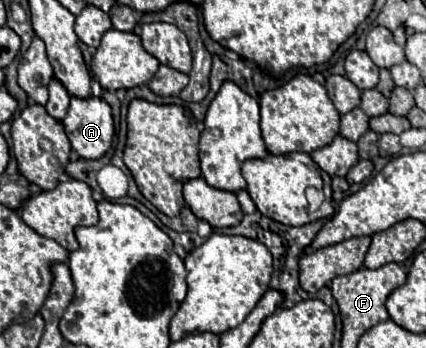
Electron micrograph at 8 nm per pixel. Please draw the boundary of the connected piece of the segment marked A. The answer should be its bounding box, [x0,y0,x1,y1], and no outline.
[62,97,112,159]

